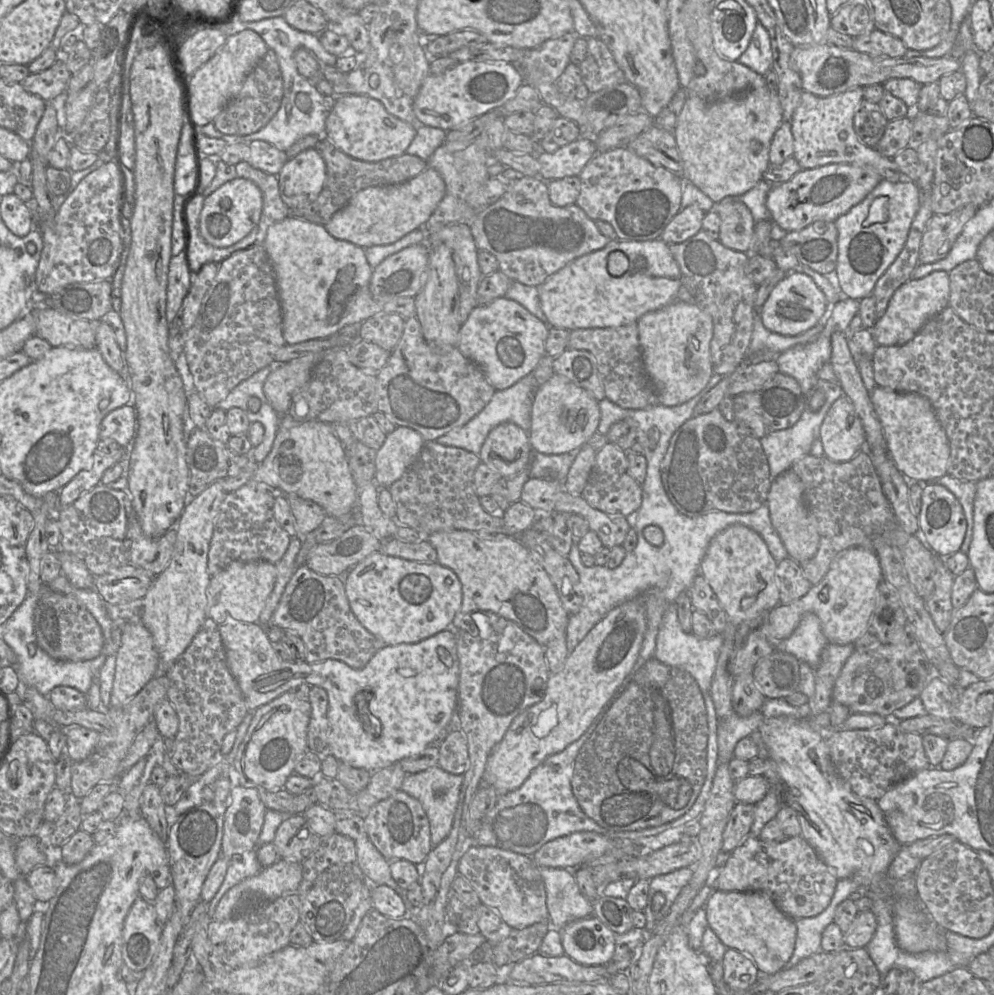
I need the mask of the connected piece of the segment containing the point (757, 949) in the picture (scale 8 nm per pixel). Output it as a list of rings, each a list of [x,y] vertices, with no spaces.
[[[712,891],[706,905],[708,926],[715,932],[727,948],[733,948],[750,957],[762,975],[775,974],[783,969],[791,958],[797,936],[797,927],[793,919],[784,914],[772,898],[762,891]]]

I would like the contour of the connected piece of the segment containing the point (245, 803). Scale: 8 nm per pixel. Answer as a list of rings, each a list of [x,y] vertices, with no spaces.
[[[233,785],[224,814],[220,856],[230,861],[235,855],[256,850],[266,811],[260,790]]]

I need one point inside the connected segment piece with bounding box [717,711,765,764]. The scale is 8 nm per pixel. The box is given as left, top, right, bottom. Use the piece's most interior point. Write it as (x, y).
(730, 730)

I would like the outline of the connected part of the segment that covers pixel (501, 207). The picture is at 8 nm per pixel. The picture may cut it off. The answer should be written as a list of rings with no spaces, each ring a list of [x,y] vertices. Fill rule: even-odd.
[[[522,175],[510,181],[502,196],[478,213],[468,224],[478,249],[492,253],[498,263],[499,270],[512,281],[526,285],[538,286],[547,277],[564,267],[571,260],[603,248],[611,238],[603,235],[597,228],[595,221],[575,203],[564,207],[555,206],[549,199],[547,181],[540,177]]]

